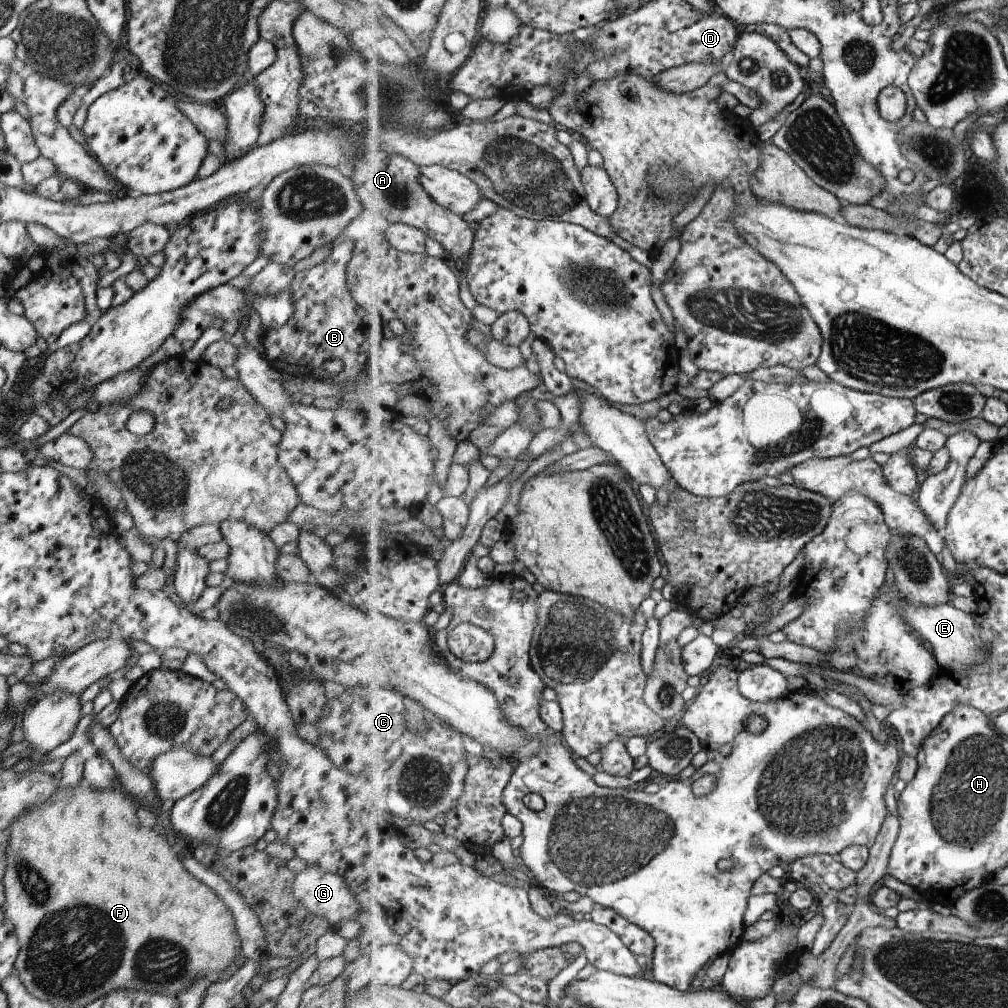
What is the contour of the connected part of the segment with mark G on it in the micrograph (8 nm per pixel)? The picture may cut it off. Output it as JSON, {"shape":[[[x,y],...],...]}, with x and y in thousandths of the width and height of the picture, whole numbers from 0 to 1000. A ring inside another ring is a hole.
{"shape":[[[304,859],[290,873],[290,889],[305,901],[307,908],[314,907],[330,917],[344,915],[346,907],[358,903],[353,891],[344,881],[343,875],[335,867],[319,864],[313,859]]]}

